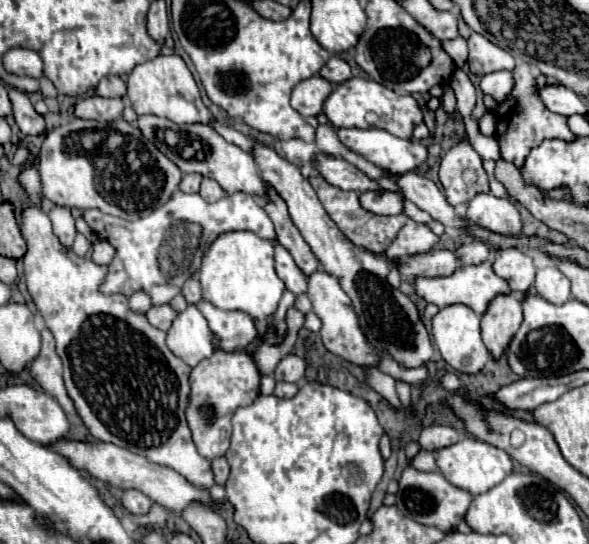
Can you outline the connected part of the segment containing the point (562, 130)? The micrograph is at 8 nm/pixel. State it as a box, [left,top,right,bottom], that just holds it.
[494,62,572,168]

